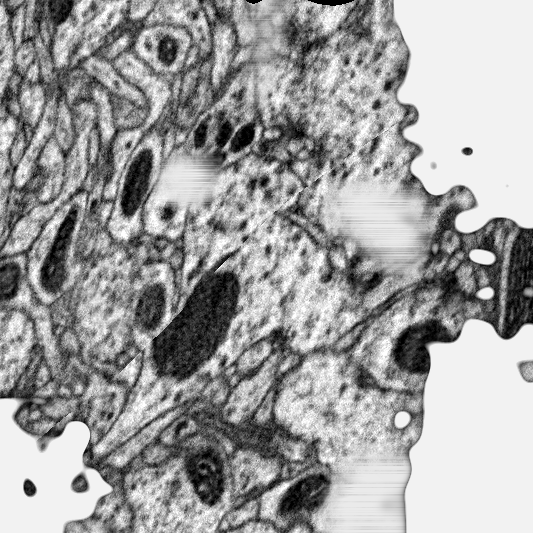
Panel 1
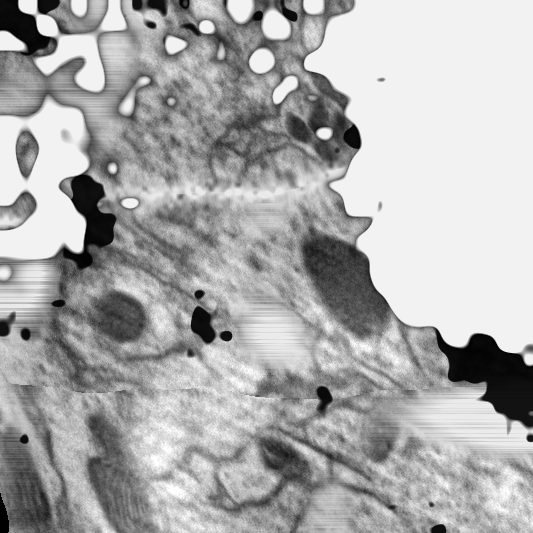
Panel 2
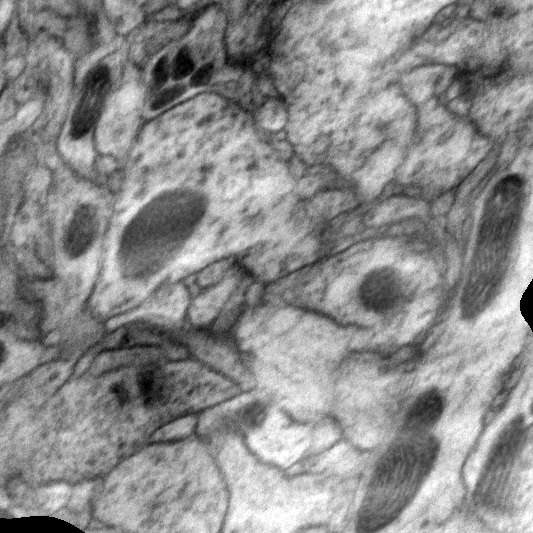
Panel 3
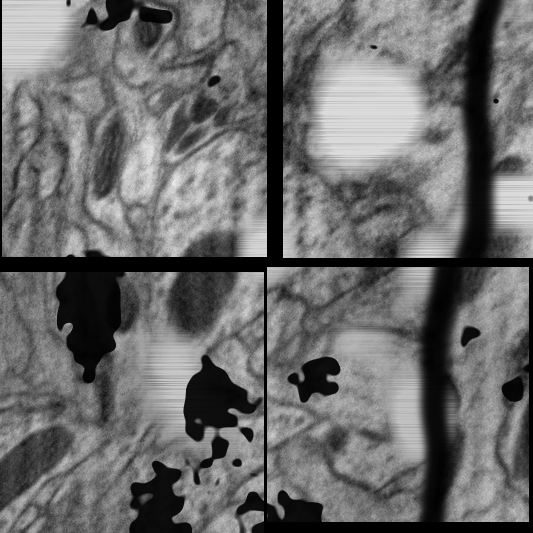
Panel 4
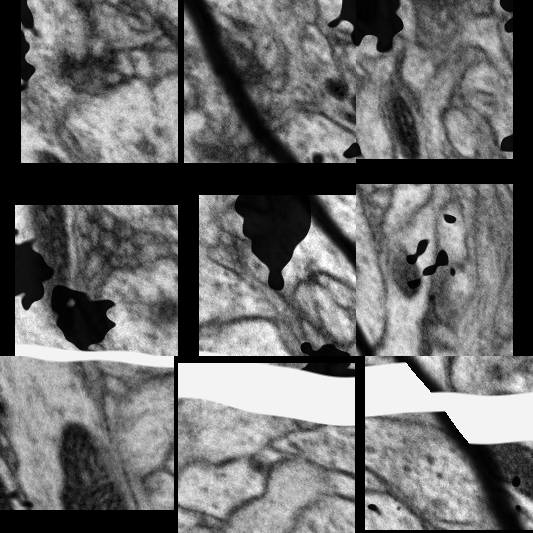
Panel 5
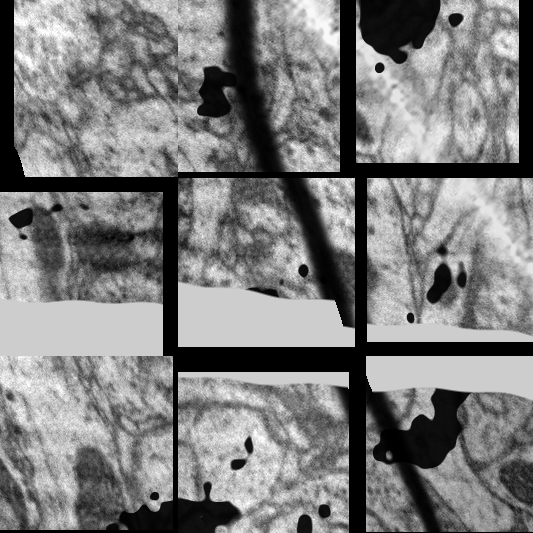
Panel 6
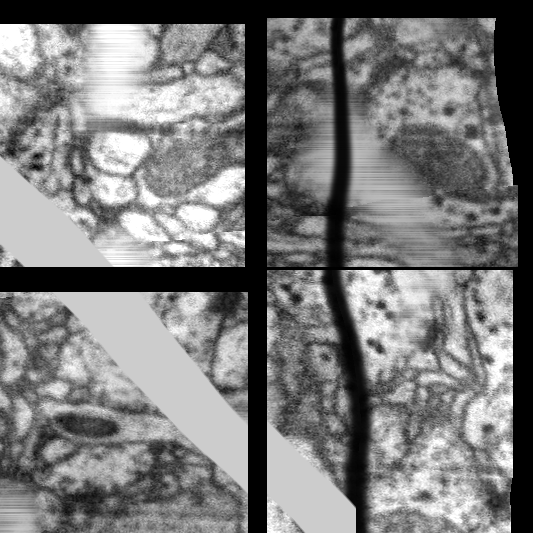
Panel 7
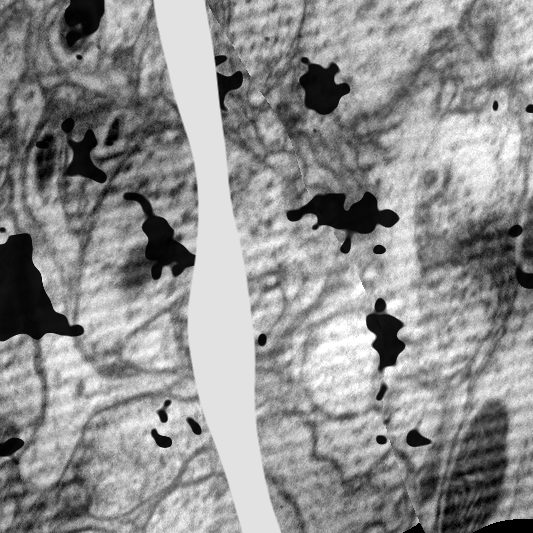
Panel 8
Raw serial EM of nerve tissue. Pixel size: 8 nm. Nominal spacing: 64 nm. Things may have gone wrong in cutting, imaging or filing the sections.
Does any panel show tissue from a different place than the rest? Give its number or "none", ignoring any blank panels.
7

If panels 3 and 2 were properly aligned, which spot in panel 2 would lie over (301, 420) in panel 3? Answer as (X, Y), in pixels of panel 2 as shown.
(230, 455)

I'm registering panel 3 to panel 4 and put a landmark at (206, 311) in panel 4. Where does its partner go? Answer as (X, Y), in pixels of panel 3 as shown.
(156, 252)

